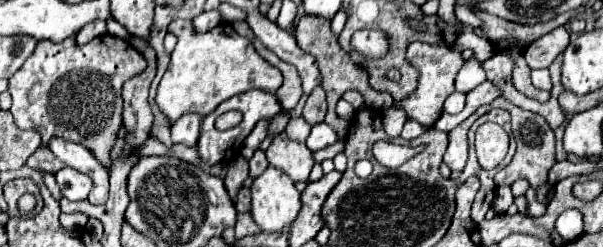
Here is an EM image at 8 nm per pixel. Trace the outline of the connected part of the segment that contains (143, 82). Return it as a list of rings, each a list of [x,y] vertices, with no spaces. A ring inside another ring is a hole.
[[[146,46],[142,50],[142,56],[148,60],[148,66],[142,74],[128,80],[128,84],[122,88],[122,100],[124,100],[124,126],[128,128],[126,146],[138,146],[150,136],[150,128],[154,122],[152,108],[148,104],[148,90],[156,76],[158,58],[156,50],[152,46]]]

